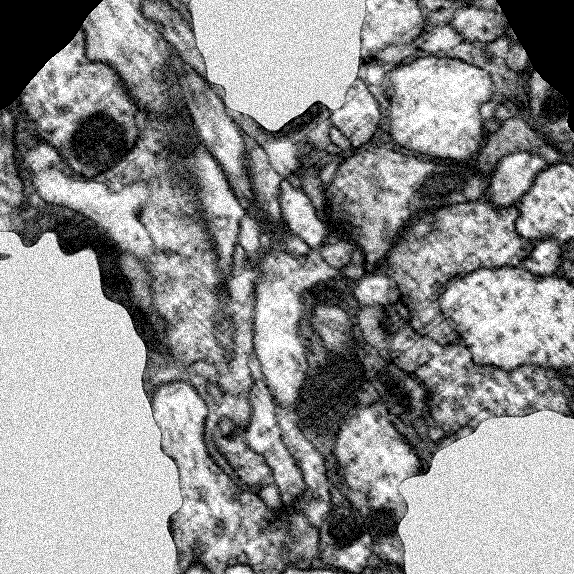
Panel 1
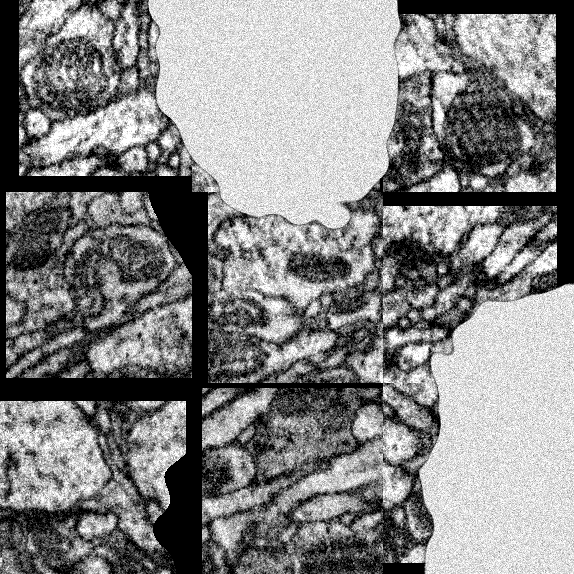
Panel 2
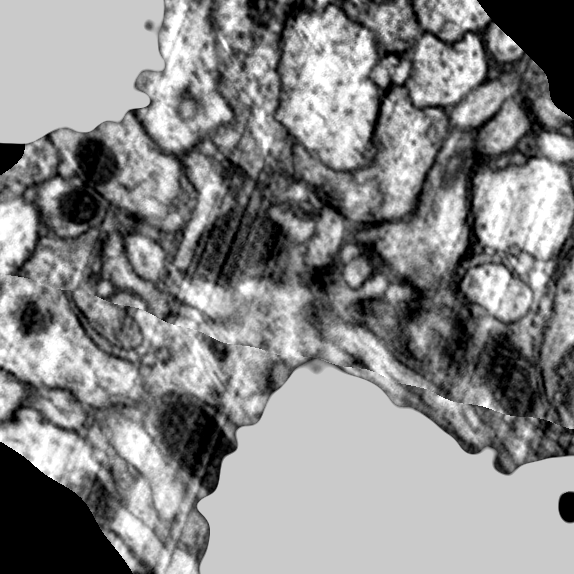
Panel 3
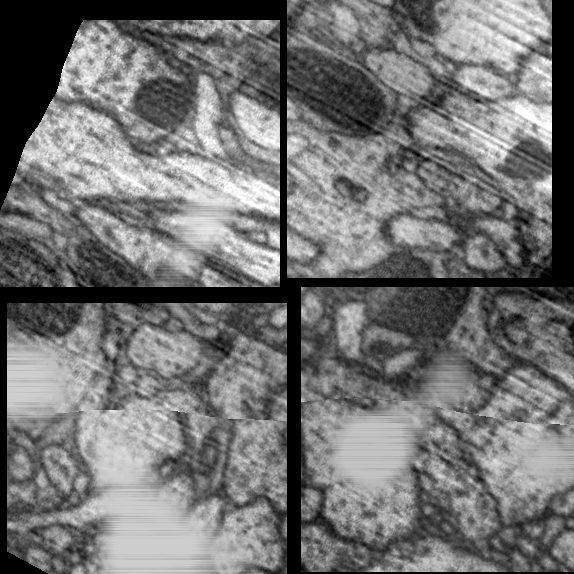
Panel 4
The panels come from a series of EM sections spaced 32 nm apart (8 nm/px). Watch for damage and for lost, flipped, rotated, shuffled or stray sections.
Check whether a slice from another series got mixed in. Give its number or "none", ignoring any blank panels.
2

